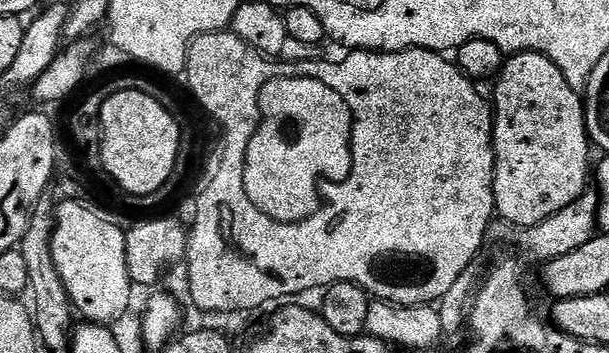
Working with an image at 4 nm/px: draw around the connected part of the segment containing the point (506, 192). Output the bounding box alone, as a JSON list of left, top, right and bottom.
[491,52,591,227]

